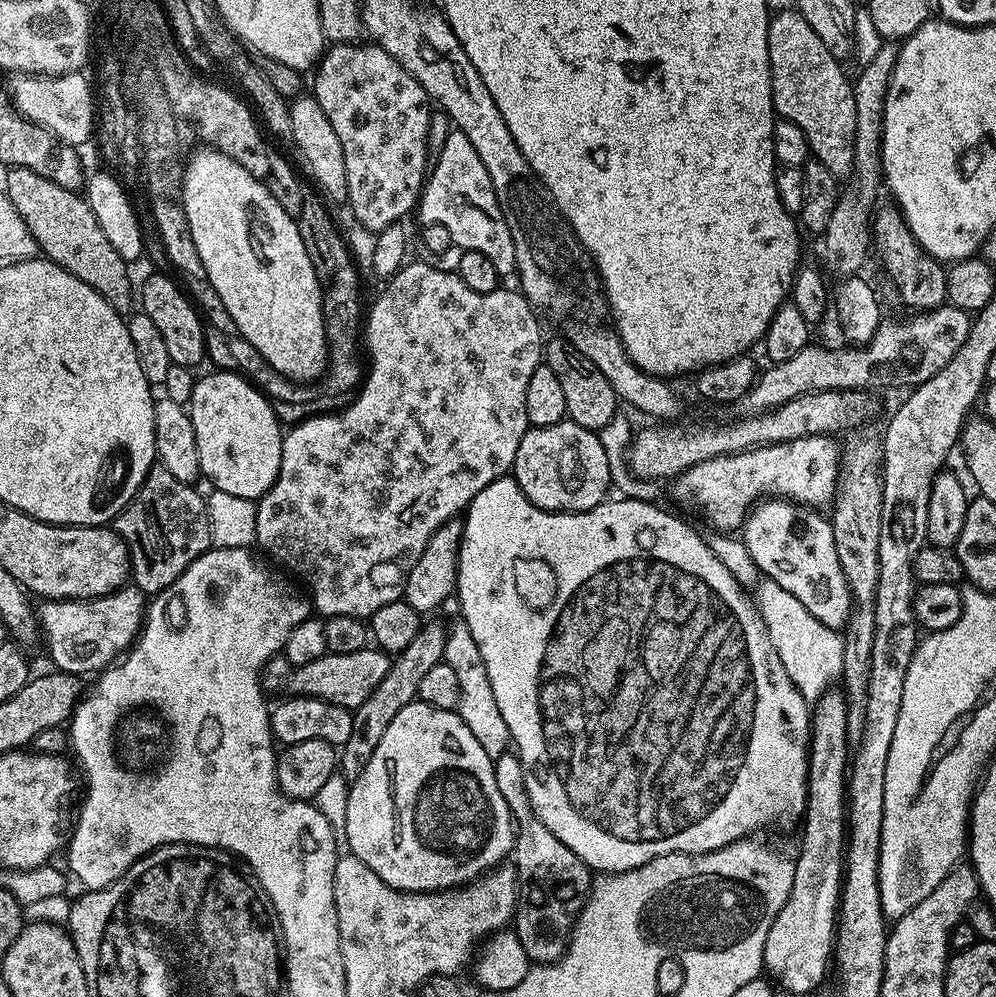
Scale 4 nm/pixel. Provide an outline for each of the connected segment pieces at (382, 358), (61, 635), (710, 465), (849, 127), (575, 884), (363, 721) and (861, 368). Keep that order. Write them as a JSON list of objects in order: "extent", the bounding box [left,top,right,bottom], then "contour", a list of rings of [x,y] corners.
[{"extent":[255,263,542,617],"contour":[[[405,263],[404,267],[387,281],[380,297],[366,312],[362,324],[362,348],[366,353],[366,375],[353,395],[348,407],[337,412],[311,415],[298,424],[293,424],[284,432],[282,442],[282,466],[274,486],[265,496],[256,501],[256,538],[255,543],[264,547],[280,564],[285,564],[296,576],[304,579],[308,587],[310,604],[321,617],[359,616],[371,617],[378,606],[394,602],[404,595],[403,583],[408,579],[408,571],[418,562],[426,542],[448,520],[463,513],[468,503],[490,482],[505,475],[511,469],[518,454],[518,446],[529,430],[526,414],[526,385],[530,374],[542,363],[542,339],[538,314],[528,304],[528,299],[519,291],[504,292],[497,290],[490,294],[478,294],[470,290],[466,282],[455,272],[443,272],[428,263]]]},{"extent":[38,583,146,677],"contour":[[[127,583],[123,588],[114,590],[105,596],[93,600],[44,600],[38,608],[38,632],[42,644],[48,647],[48,656],[61,672],[69,672],[72,676],[83,677],[84,672],[98,674],[136,642],[144,623],[146,611],[146,593],[134,583]]]},{"extent":[671,434,841,532],"contour":[[[828,434],[803,436],[733,456],[698,462],[671,481],[672,496],[684,508],[701,512],[720,532],[739,529],[757,502],[765,498],[790,500],[817,510],[831,505],[836,496],[837,472],[841,470],[841,449]]]},{"extent":[768,10,855,178],"contour":[[[795,10],[780,12],[771,17],[768,22],[768,57],[772,71],[772,106],[776,109],[777,117],[794,122],[794,126],[802,129],[806,134],[809,153],[830,174],[837,178],[848,178],[854,166],[854,138],[855,138],[855,104],[852,93],[853,81],[844,73],[841,61],[830,50],[818,34],[814,34],[814,26],[802,18],[802,14]]]},{"extent":[492,750,594,964],"contour":[[[509,750],[495,757],[492,765],[494,766],[494,782],[498,782],[498,790],[502,798],[506,798],[506,806],[516,823],[514,843],[510,853],[511,863],[516,865],[514,931],[532,964],[555,964],[558,957],[568,948],[572,925],[576,923],[576,915],[588,898],[594,876],[588,865],[580,861],[578,854],[574,854],[570,846],[558,842],[558,838],[554,838],[554,834],[550,834],[550,830],[546,830],[546,826],[542,826],[542,822],[532,812],[530,798],[526,794],[522,762],[515,751]]]},{"extent":[338,627,447,781],"contour":[[[421,627],[414,642],[410,642],[410,646],[406,646],[406,650],[395,653],[386,678],[382,678],[382,682],[378,682],[374,694],[370,694],[370,698],[366,698],[366,702],[362,702],[362,706],[354,709],[350,738],[346,738],[346,742],[338,752],[338,772],[347,781],[358,779],[362,770],[366,770],[366,762],[370,762],[370,758],[374,758],[374,750],[378,750],[378,742],[382,742],[382,734],[386,734],[386,726],[390,726],[390,722],[394,722],[398,710],[402,710],[402,706],[411,704],[413,700],[417,699],[418,685],[422,682],[422,677],[432,667],[442,663],[447,641],[447,627]]]},{"extent":[735,306,973,414],"contour":[[[951,306],[932,308],[929,312],[916,312],[909,316],[912,316],[909,320],[881,319],[880,325],[874,330],[874,338],[870,338],[868,344],[824,349],[822,345],[810,342],[802,350],[798,350],[794,358],[786,358],[786,362],[777,364],[769,363],[768,369],[765,372],[763,369],[757,375],[750,390],[746,390],[746,394],[735,401],[735,407],[740,407],[741,413],[755,414],[776,408],[777,405],[790,402],[794,397],[807,392],[825,392],[828,388],[877,390],[876,388],[882,387],[883,384],[889,384],[892,388],[898,387],[899,384],[908,384],[907,386],[925,384],[934,374],[938,374],[938,370],[942,370],[942,366],[950,362],[950,358],[954,358],[954,354],[958,354],[958,350],[962,350],[962,342],[966,342],[972,329],[973,317],[962,309]]]}]

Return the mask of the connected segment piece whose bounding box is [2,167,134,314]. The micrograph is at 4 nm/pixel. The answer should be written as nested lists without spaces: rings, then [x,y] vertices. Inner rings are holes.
[[[9,167],[5,172],[8,173],[4,176],[2,191],[8,195],[10,202],[14,202],[14,210],[18,210],[22,222],[26,222],[26,230],[30,230],[37,249],[47,259],[62,266],[62,270],[74,274],[74,278],[82,278],[86,286],[98,290],[98,294],[102,294],[102,298],[106,298],[106,302],[110,302],[116,312],[131,313],[134,308],[134,284],[132,288],[132,280],[128,277],[129,261],[123,260],[114,250],[114,246],[110,246],[106,234],[102,234],[102,226],[98,226],[98,218],[94,218],[94,210],[90,210],[87,199],[79,191],[63,188],[58,186],[58,182],[34,174],[34,170]]]

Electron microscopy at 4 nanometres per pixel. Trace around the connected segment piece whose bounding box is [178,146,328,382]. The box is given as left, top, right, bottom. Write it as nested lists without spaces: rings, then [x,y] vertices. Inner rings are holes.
[[[204,146],[201,148],[201,152],[196,152],[189,158],[188,165],[186,163],[183,165],[184,185],[180,188],[178,200],[183,205],[186,222],[189,223],[190,235],[194,238],[194,246],[197,247],[198,257],[201,258],[202,266],[205,267],[205,274],[211,284],[211,288],[217,292],[218,298],[222,300],[222,306],[225,307],[234,320],[237,333],[246,342],[254,346],[255,350],[258,350],[258,354],[279,376],[284,376],[287,380],[297,382],[312,382],[317,378],[323,377],[328,367],[328,336],[323,320],[325,289],[322,287],[322,281],[315,272],[314,264],[312,264],[309,254],[306,252],[306,246],[303,245],[303,238],[299,234],[297,219],[291,217],[290,214],[286,214],[286,211],[278,204],[277,198],[274,198],[263,179],[252,177],[249,171],[244,170],[238,162],[234,162],[234,158],[222,154],[215,146]]]

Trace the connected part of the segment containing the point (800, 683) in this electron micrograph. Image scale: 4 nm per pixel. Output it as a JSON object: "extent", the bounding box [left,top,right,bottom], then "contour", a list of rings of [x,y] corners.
{"extent":[754,578,843,702],"contour":[[[764,578],[754,591],[754,603],[765,626],[768,627],[770,642],[782,658],[782,666],[786,666],[786,674],[794,682],[805,700],[815,702],[829,691],[841,679],[843,670],[843,635],[837,629],[827,628],[794,594],[786,594],[778,582]]]}

